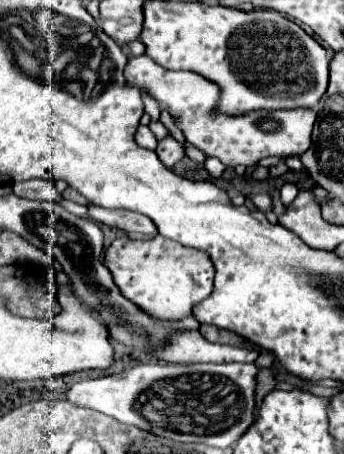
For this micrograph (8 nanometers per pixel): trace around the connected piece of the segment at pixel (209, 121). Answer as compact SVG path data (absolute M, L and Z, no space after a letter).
M145 54L131 58L125 76L131 86L139 90L147 90L155 96L165 110L177 120L177 126L185 134L185 138L201 148L205 154L217 156L225 166L255 166L261 158L277 156L281 160L291 156L301 156L307 152L311 142L311 132L315 124L315 112L305 108L295 110L277 110L277 112L249 112L249 116L225 116L215 114L213 104L217 104L217 84L197 76L195 72L187 70L165 70L157 62L149 60Z

